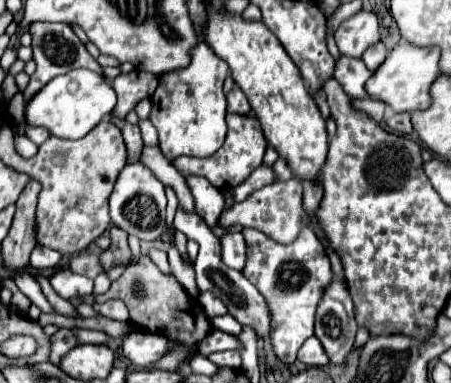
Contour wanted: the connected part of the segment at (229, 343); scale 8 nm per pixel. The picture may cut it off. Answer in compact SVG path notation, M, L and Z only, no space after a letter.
M213 329L213 333L209 337L205 337L205 341L201 343L201 355L209 355L209 353L215 353L215 351L227 351L227 349L235 349L239 351L241 343L235 335L229 335L229 333L223 333L219 329Z

